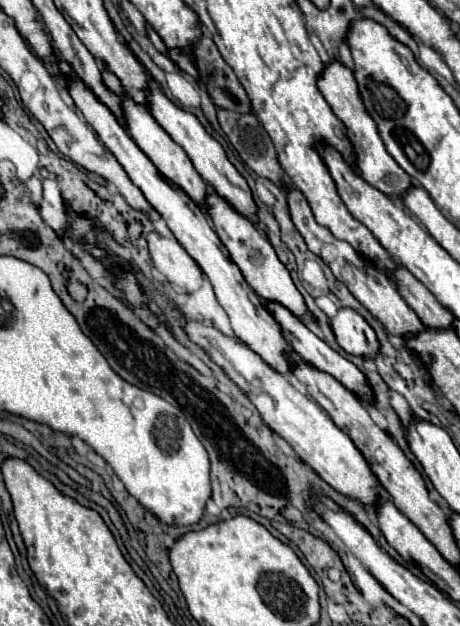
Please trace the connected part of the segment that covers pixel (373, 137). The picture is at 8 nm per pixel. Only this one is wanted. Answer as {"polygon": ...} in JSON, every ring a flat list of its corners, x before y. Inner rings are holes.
{"polygon":[[330,59,330,63,326,63,324,69,322,69,322,73,318,75,318,89,324,95,324,99,328,101,328,105,332,107,334,115,346,125,346,135,348,135,348,139,352,143,352,149,354,149,354,165,360,171,360,175,372,187,380,189,382,193,386,193,390,197,402,195,412,185,412,179,388,155,388,151,386,151,386,147,384,147,384,143,382,143,382,139,378,135,376,123,372,121,372,117,366,113,366,109,362,105,362,99,358,95,358,87,356,87,352,71,342,61]]}

